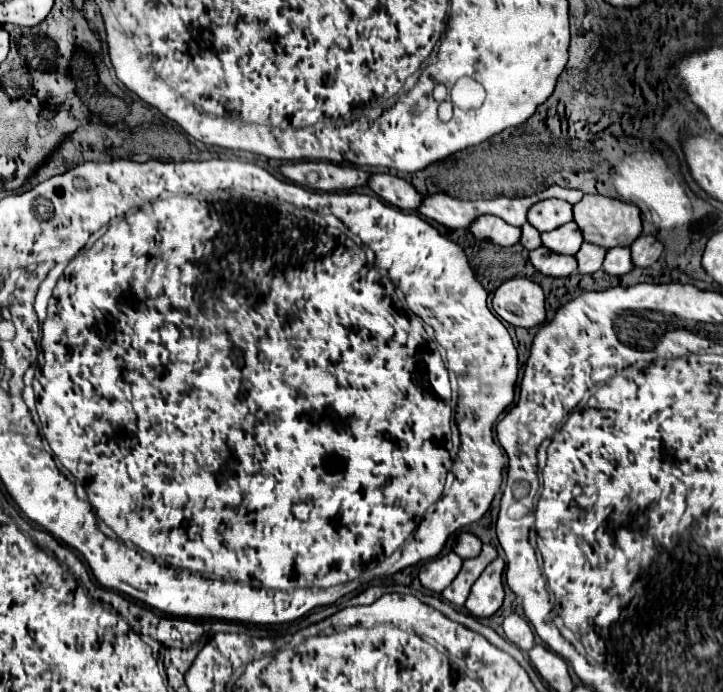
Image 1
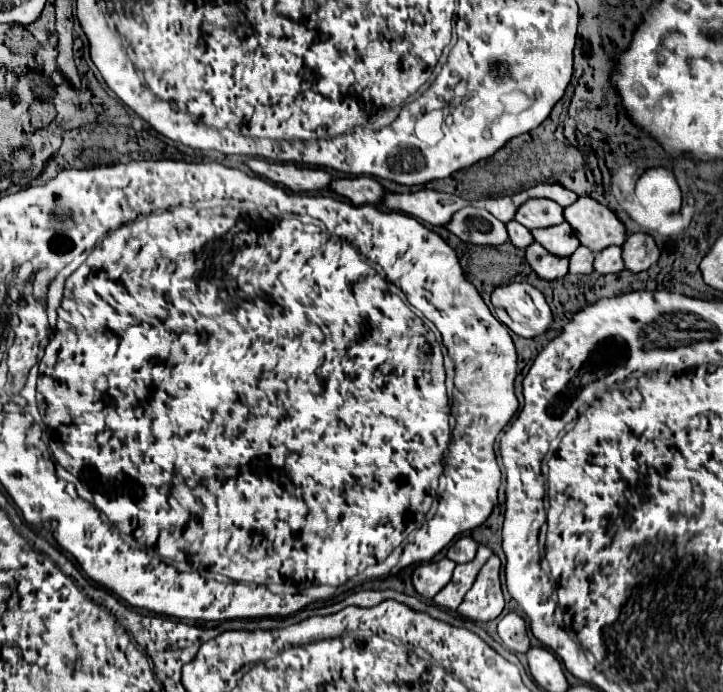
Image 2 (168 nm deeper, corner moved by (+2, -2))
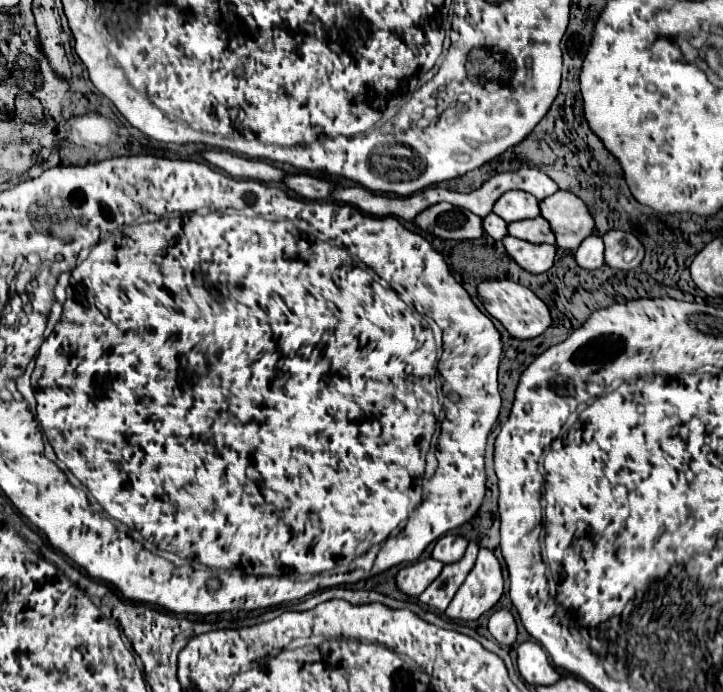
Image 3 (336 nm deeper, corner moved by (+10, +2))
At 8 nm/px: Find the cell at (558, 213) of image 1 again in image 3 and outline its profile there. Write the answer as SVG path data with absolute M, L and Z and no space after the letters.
M510 190L498 198L492 212L506 222L516 222L526 218L536 218L540 214L540 208L538 208L538 200L528 192Z

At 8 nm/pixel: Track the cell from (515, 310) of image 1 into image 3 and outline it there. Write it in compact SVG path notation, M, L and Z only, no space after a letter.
M484 280L478 284L478 298L486 312L496 318L512 338L530 340L540 336L552 322L548 306L526 286L516 284L512 280Z

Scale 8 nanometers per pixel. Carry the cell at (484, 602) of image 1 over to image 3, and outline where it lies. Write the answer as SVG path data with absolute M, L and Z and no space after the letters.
M480 548L474 568L444 614L450 620L478 620L500 600L502 584L504 580L498 558L488 548Z

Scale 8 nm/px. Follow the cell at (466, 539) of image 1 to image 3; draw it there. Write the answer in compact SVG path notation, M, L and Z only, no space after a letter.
M442 536L436 544L434 544L434 550L432 550L432 558L434 560L440 560L442 564L452 564L452 562L458 562L464 552L466 552L466 546L468 546L468 540L462 538L462 536Z

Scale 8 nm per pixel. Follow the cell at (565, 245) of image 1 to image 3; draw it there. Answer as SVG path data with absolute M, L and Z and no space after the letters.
M542 216L520 220L520 222L510 222L508 234L514 238L532 242L532 244L554 244L554 232L550 230L550 224Z

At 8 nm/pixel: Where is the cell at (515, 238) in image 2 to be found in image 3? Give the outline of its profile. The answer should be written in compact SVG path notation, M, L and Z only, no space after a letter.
M490 214L490 216L484 216L482 218L482 228L488 236L492 236L494 240L502 240L508 232L506 232L506 222L496 216L496 214Z

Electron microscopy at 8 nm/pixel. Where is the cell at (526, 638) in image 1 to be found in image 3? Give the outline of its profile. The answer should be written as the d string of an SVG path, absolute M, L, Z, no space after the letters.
M508 610L494 612L490 616L488 630L502 646L512 646L516 640L516 620Z

